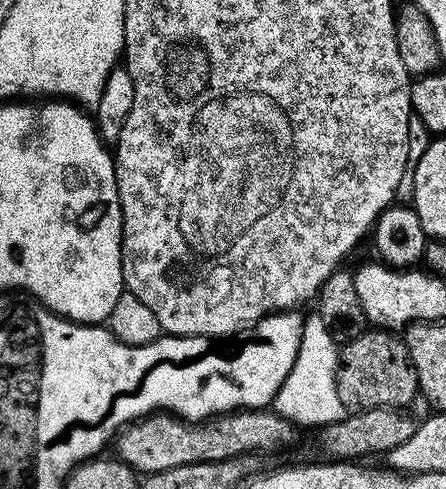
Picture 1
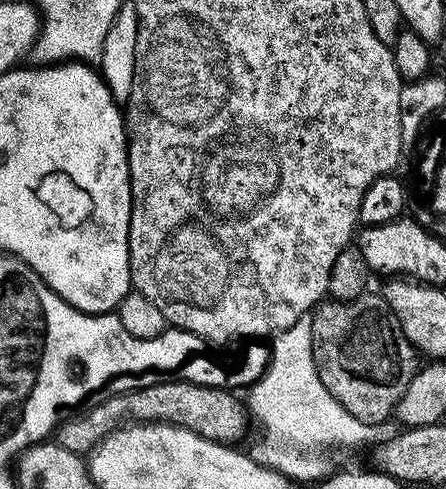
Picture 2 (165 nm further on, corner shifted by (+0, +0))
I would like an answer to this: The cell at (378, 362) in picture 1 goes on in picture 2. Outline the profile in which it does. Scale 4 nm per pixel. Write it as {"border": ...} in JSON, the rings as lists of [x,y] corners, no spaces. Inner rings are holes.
{"border":[[[368,290],[364,295],[350,301],[325,299],[316,305],[311,313],[312,318],[312,353],[314,366],[318,370],[318,378],[322,378],[322,386],[330,390],[330,394],[358,422],[383,425],[387,416],[395,413],[402,394],[406,394],[406,386],[410,386],[412,376],[418,371],[418,353],[412,343],[402,334],[402,326],[398,318],[384,301],[383,295]]]}

